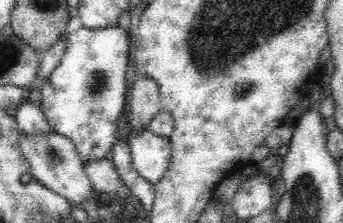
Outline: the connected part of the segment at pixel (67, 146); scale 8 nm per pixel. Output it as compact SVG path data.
M22 133L20 137L20 149L32 169L32 177L36 177L46 189L58 193L66 201L70 201L74 207L84 207L86 201L96 199L96 191L92 187L92 181L86 173L86 163L80 159L76 147L68 137L62 135L48 135L48 137L26 137Z

